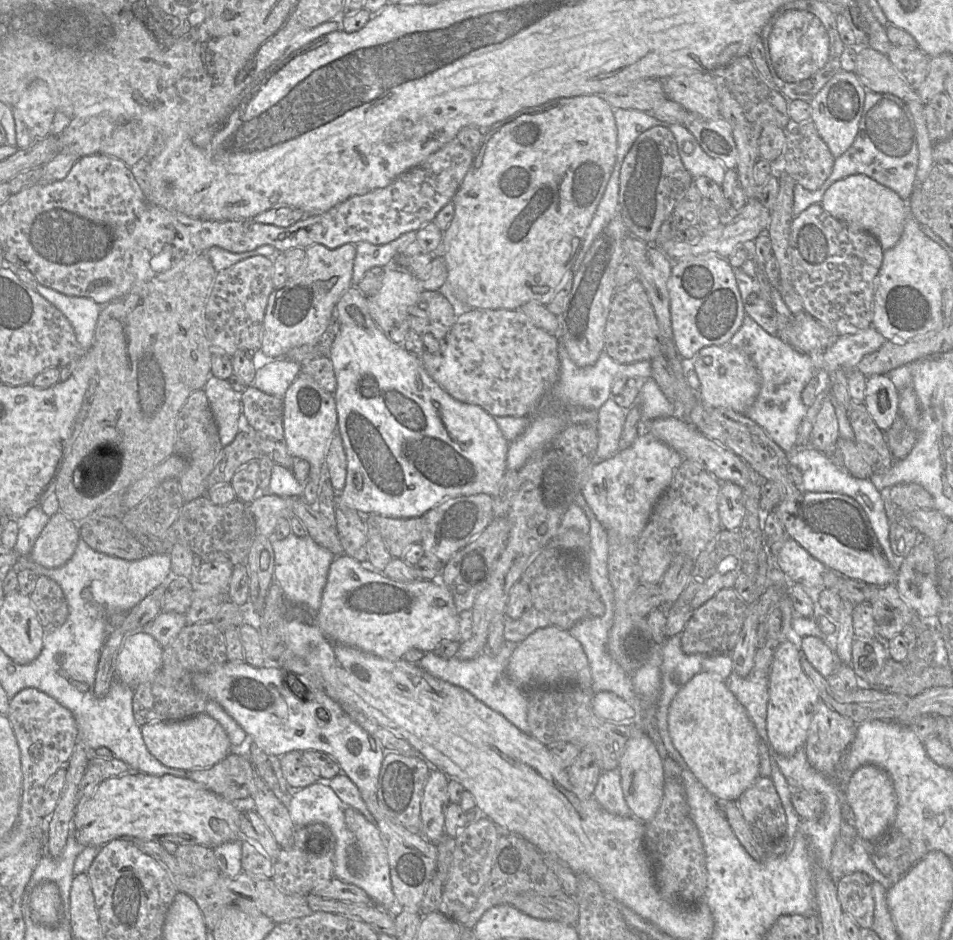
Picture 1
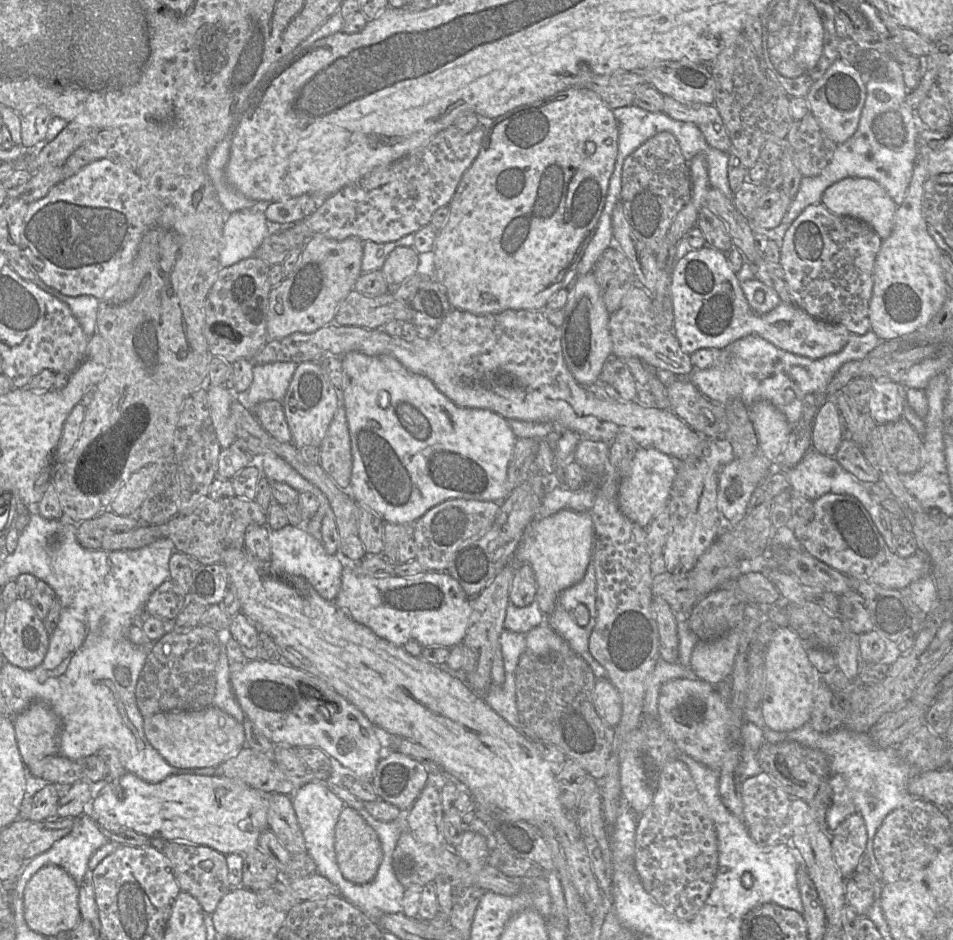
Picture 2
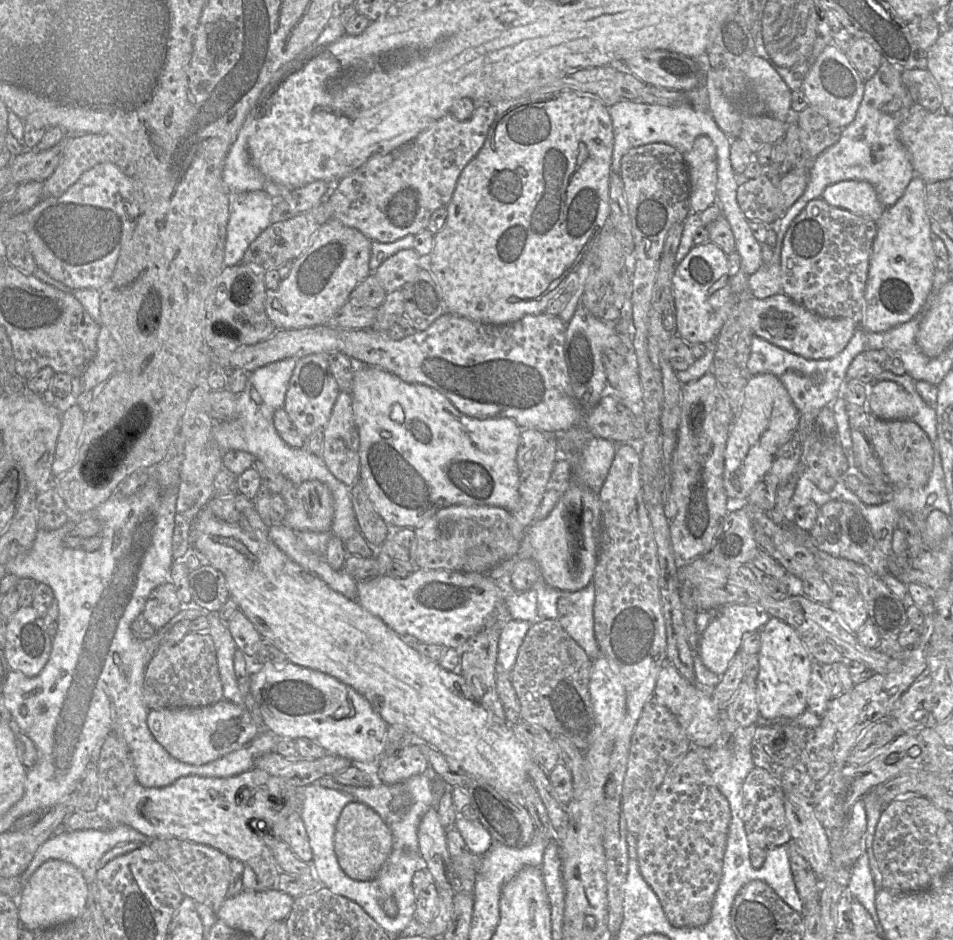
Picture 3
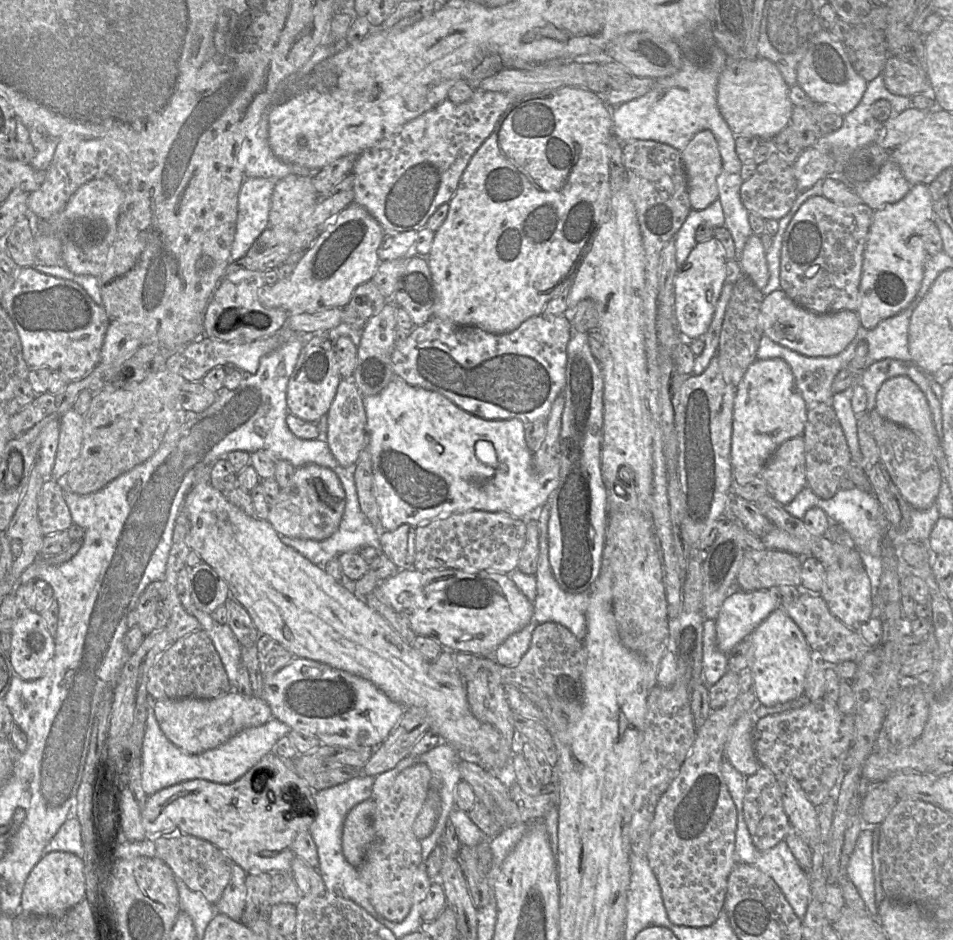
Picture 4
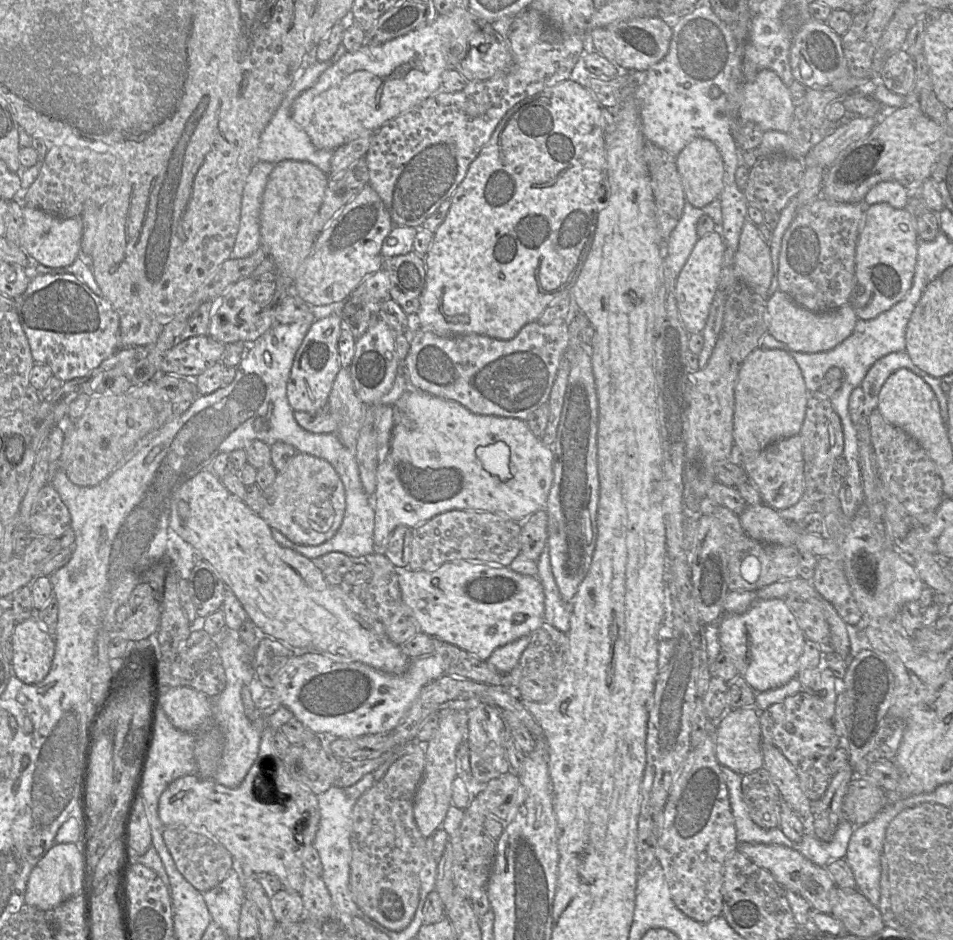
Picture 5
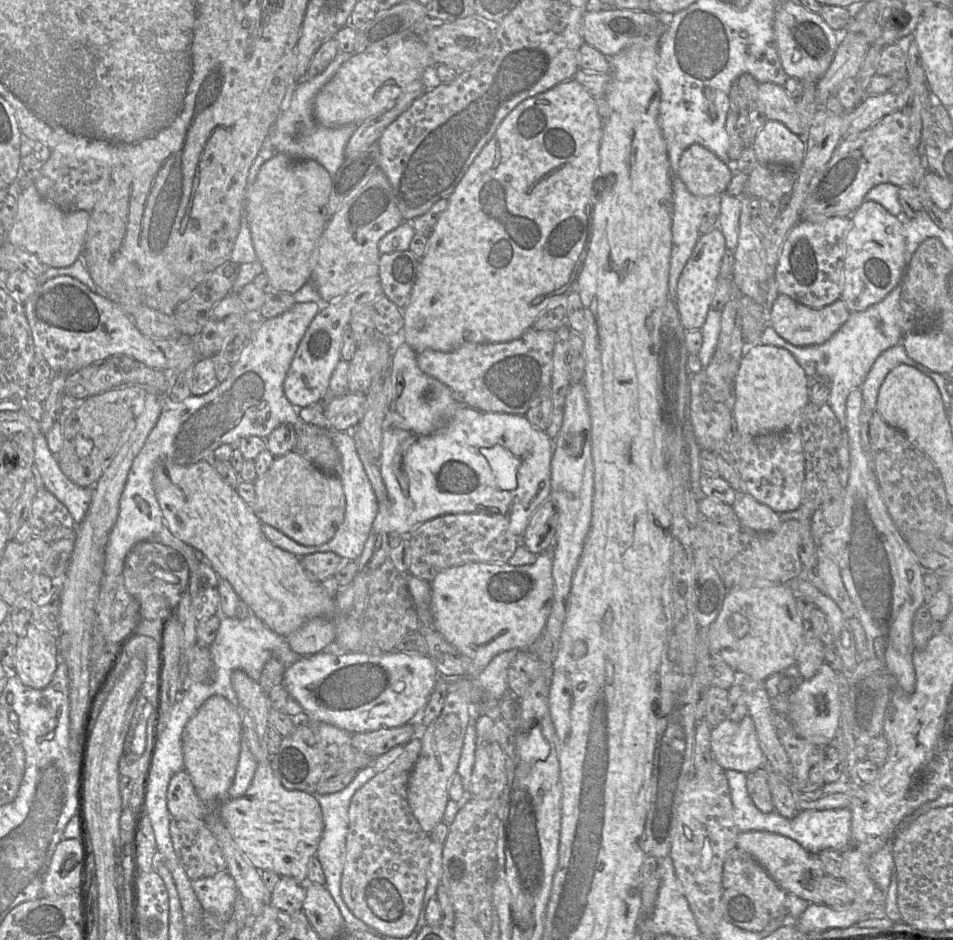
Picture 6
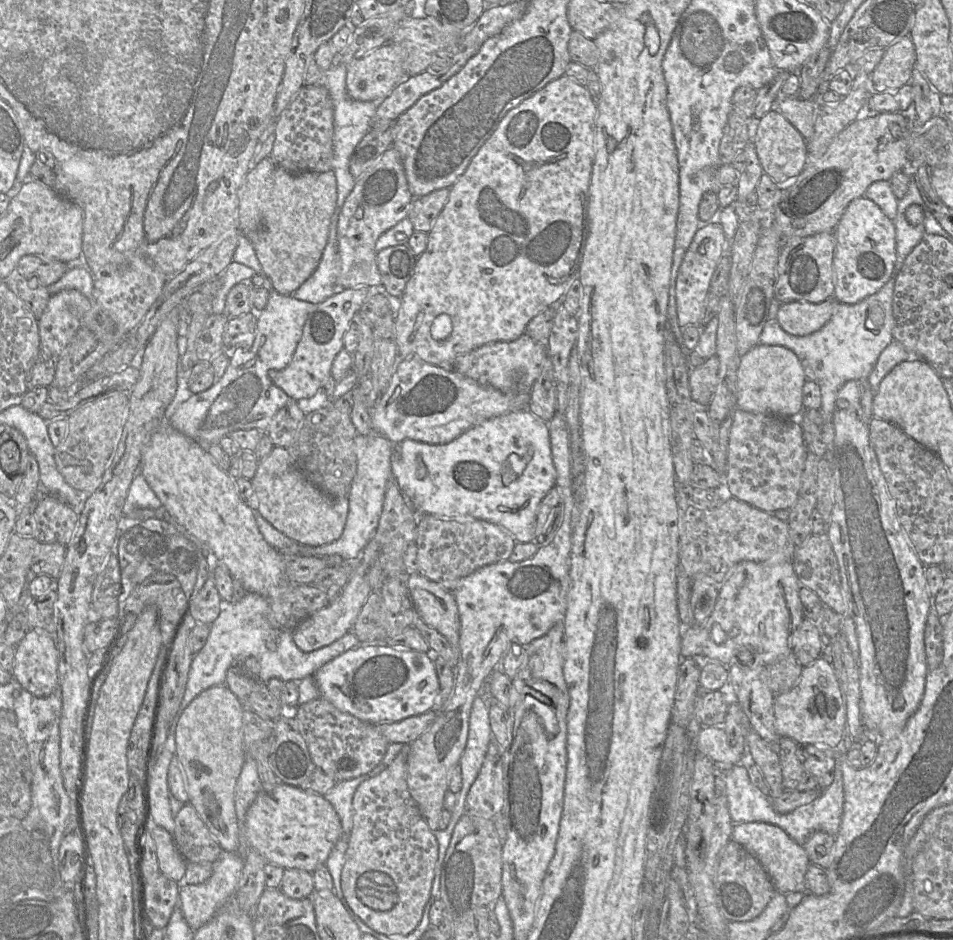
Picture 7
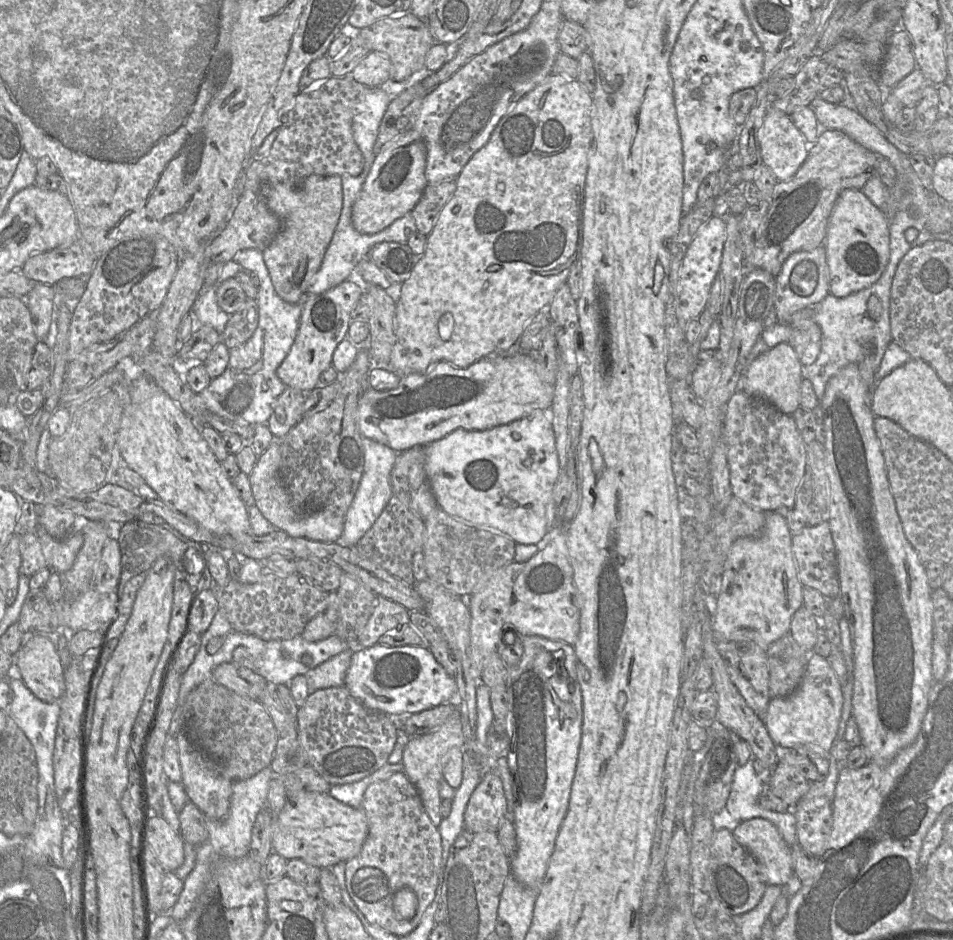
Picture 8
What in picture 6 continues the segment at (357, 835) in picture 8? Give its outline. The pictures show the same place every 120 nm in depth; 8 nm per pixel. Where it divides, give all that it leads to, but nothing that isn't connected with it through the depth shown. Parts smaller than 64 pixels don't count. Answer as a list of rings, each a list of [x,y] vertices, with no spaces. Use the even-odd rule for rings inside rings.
[[[271,756],[257,763],[245,794],[226,800],[220,814],[234,841],[257,870],[271,870],[307,884],[308,862],[316,855],[324,830],[321,806],[316,794],[284,787],[273,771]]]

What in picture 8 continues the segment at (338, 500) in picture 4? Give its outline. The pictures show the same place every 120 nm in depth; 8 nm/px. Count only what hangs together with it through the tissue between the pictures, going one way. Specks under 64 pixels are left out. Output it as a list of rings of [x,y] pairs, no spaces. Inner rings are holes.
[[[273,440],[268,449],[258,457],[249,476],[255,505],[262,515],[276,528],[293,537],[304,537],[321,542],[336,542],[341,536],[345,517],[327,509],[299,513],[280,479],[281,443]]]

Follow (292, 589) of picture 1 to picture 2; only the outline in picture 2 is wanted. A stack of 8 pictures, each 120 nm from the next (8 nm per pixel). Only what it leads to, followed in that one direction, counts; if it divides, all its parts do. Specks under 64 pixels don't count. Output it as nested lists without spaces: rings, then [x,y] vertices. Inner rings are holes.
[[[287,524],[279,530],[269,530],[268,542],[271,550],[270,566],[275,572],[302,577],[323,599],[335,600],[341,588],[341,575],[347,560],[340,552],[329,555],[321,540],[310,535],[303,526]]]

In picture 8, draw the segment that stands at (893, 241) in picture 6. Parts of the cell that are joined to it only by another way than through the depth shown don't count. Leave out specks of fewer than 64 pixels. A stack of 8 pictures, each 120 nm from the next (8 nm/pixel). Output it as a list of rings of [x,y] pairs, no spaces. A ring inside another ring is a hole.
[[[845,189],[839,195],[827,226],[824,248],[829,268],[829,293],[843,298],[874,284],[885,270],[890,256],[889,219],[857,189]]]

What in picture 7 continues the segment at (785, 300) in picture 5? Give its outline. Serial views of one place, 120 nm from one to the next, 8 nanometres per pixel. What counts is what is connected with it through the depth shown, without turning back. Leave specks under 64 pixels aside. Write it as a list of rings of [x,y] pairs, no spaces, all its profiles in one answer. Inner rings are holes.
[[[834,298],[821,303],[787,302],[779,307],[776,321],[793,336],[806,336],[820,330],[832,317],[839,302]]]

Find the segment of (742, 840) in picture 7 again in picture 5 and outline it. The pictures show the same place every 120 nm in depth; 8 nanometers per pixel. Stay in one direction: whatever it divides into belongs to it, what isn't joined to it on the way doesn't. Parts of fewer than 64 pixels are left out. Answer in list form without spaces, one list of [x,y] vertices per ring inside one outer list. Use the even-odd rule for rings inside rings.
[[[743,842],[738,843],[737,850],[747,856],[757,866],[769,871],[777,883],[785,890],[790,890],[806,899],[813,912],[831,914],[830,893],[835,886],[835,882],[826,867],[814,864],[792,848],[777,844]]]

